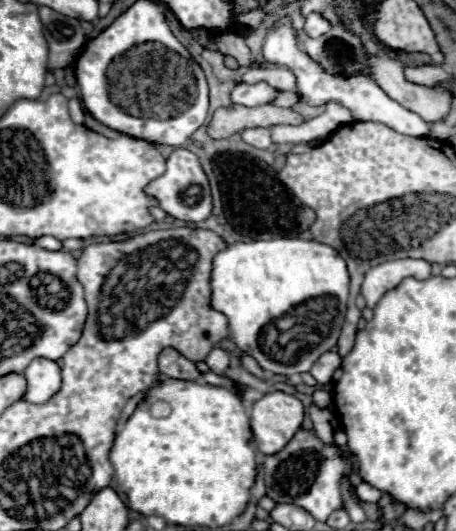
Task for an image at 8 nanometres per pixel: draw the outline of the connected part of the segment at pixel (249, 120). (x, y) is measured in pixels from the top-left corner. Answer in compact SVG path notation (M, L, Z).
M230 105L214 111L206 131L214 139L224 139L240 133L248 127L272 127L272 125L300 125L302 117L294 109L282 109L274 105L244 107Z

